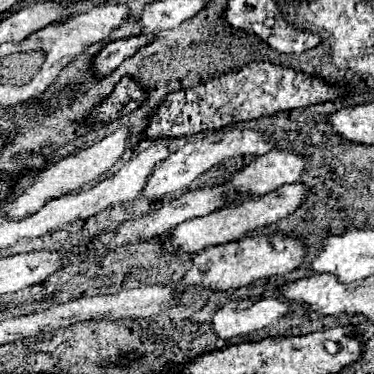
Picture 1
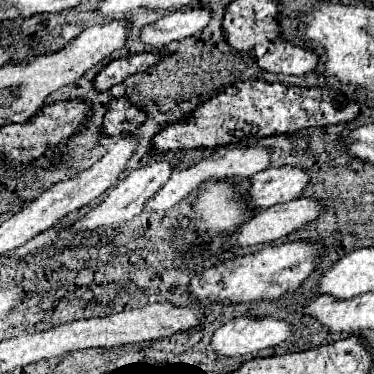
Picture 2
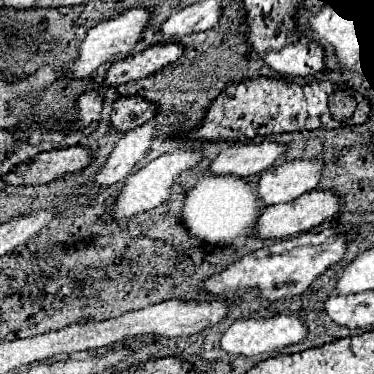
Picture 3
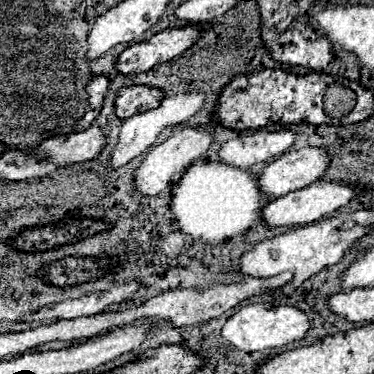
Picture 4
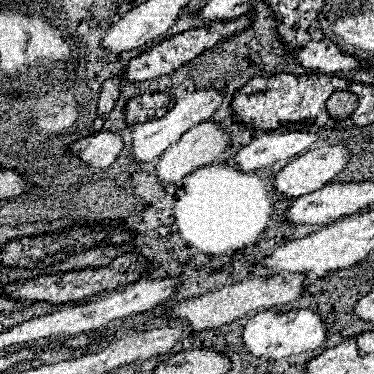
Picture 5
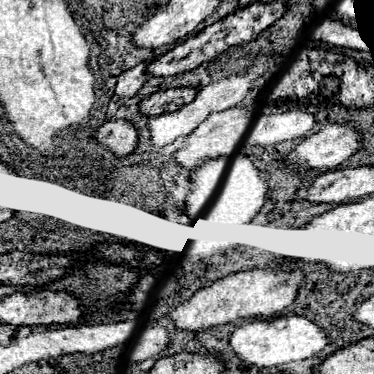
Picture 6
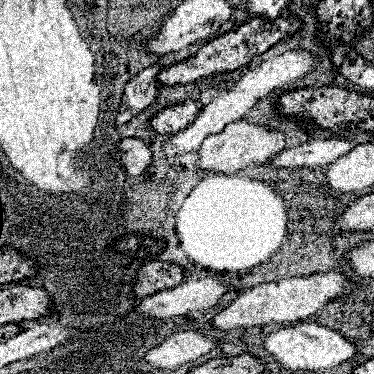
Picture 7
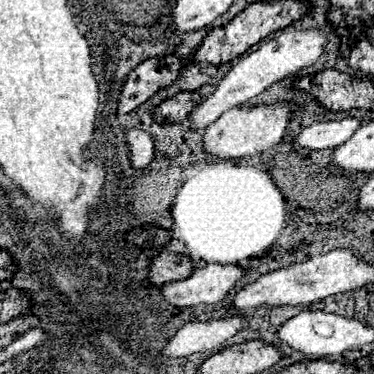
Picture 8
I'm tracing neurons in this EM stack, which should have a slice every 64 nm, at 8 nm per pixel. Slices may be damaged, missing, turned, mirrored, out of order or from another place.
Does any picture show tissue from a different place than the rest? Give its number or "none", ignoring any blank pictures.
none

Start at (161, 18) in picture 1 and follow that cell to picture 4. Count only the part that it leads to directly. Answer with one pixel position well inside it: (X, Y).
(209, 5)

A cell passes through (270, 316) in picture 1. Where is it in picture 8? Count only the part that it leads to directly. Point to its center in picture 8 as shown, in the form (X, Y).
(317, 334)

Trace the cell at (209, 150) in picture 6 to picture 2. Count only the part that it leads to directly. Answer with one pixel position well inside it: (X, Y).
(129, 198)

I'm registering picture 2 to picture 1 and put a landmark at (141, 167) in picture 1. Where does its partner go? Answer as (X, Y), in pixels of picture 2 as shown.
(129, 190)

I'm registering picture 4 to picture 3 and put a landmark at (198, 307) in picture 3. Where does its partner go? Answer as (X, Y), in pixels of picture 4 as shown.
(190, 299)

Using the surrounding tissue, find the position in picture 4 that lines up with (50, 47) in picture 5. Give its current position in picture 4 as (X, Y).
(48, 36)

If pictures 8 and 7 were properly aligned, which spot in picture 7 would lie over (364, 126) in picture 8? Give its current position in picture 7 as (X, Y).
(369, 140)

